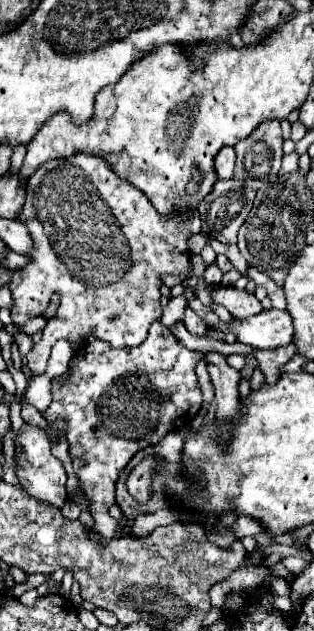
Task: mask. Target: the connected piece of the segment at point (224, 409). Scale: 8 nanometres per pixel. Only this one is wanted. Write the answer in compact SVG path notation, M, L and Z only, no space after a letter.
M206 352L208 362L208 374L212 378L212 384L216 388L216 420L222 424L226 420L238 420L240 418L240 404L238 404L238 382L242 374L234 370L226 356L220 352Z

